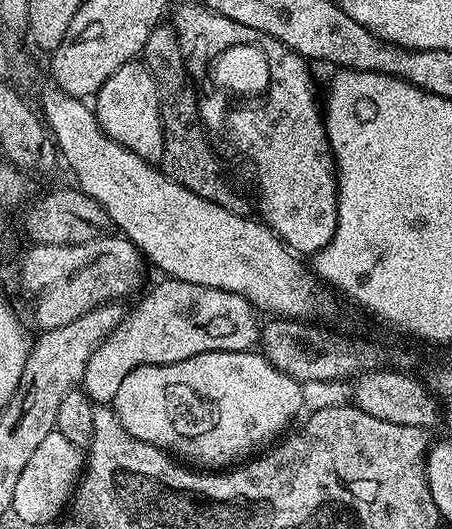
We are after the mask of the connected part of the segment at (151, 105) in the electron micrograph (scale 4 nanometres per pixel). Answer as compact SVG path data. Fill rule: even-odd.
M139 60L127 61L102 87L94 98L94 112L100 129L110 139L126 147L143 161L159 163L162 159L162 123L158 91L150 71Z

